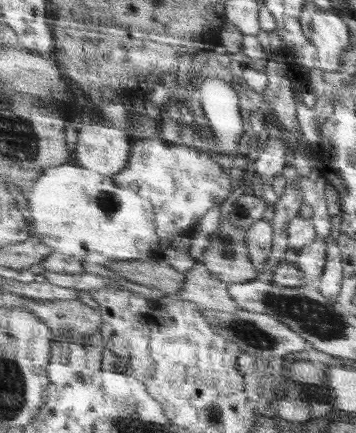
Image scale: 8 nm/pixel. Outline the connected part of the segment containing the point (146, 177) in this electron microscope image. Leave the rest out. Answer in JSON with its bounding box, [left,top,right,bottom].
[114,139,235,238]

